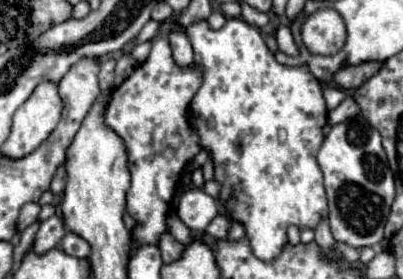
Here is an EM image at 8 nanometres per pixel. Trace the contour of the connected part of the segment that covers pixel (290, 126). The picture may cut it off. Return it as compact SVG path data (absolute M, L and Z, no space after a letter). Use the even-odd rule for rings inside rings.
M229 18L225 22L225 26L221 30L211 30L207 26L207 22L197 22L193 26L187 28L187 36L193 44L195 50L195 64L199 64L203 68L203 84L199 88L199 92L195 94L193 102L191 102L191 122L195 124L199 138L201 138L201 146L203 150L211 152L213 162L215 162L215 180L221 182L221 208L237 222L241 222L245 226L245 234L247 240L251 244L253 254L263 260L263 262L271 262L275 258L279 258L279 254L283 252L283 246L287 244L287 228L289 226L297 226L299 230L315 230L315 226L319 224L319 218L327 218L327 194L323 190L323 174L319 170L317 164L317 152L319 146L323 142L323 126L327 122L327 108L325 108L325 98L321 92L321 84L319 80L305 68L305 66L297 66L297 68L289 68L283 66L279 62L275 62L275 56L269 52L269 48L265 46L265 40L261 36L259 30L255 30L255 26L247 24L241 18Z

